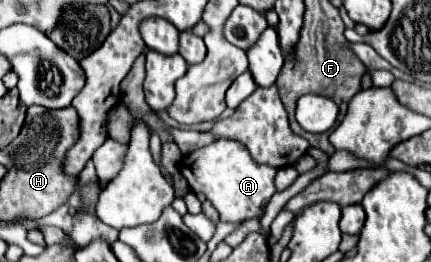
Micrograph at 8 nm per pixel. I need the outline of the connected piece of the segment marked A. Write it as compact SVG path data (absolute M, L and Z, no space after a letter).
M219 139L207 147L195 149L181 161L181 175L195 193L203 193L217 209L219 219L227 223L241 223L247 219L261 219L265 205L275 193L275 167L259 165L251 159L247 147L239 141Z

